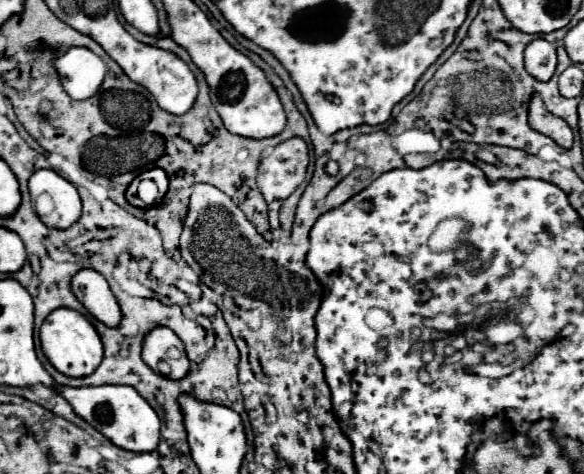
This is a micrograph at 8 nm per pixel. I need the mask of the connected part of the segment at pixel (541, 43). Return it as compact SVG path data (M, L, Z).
M535 39L525 49L525 69L537 81L549 81L557 67L555 47L545 39Z

